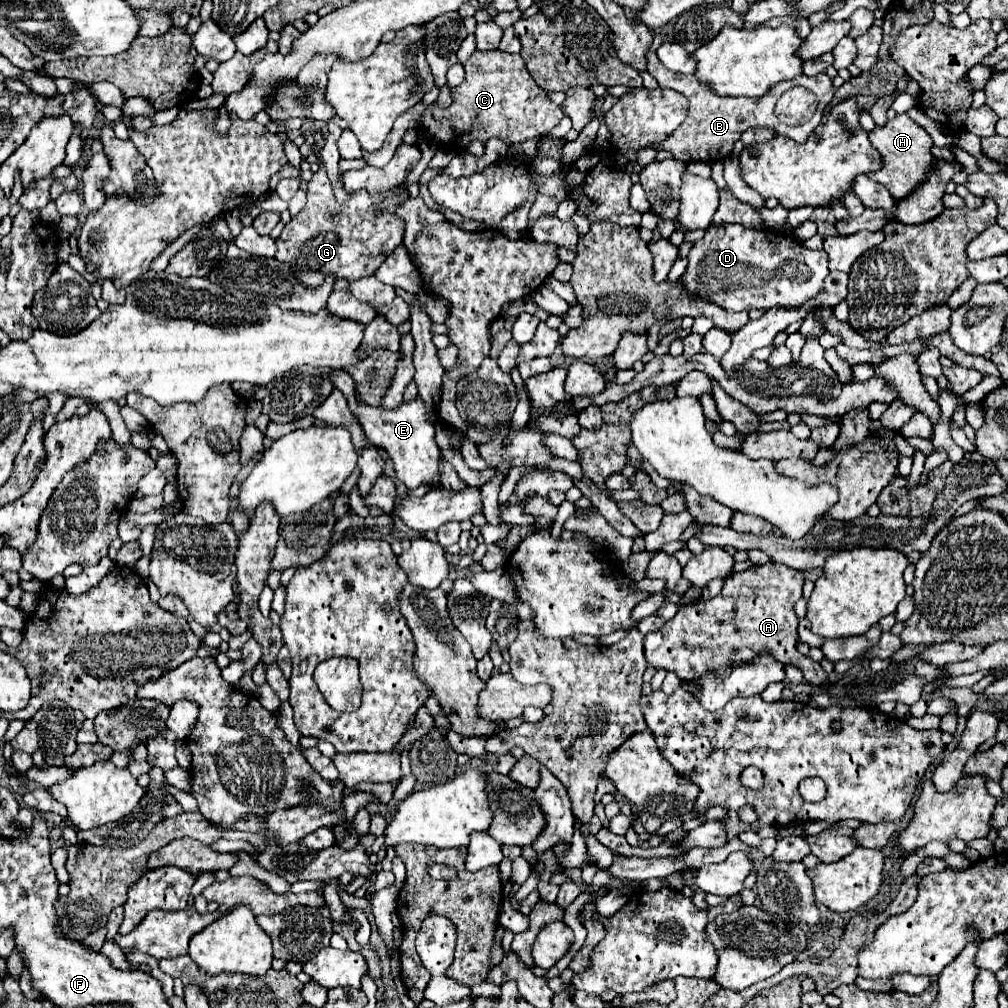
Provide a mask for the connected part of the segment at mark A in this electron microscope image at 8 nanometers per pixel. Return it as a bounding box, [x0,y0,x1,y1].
[645,565,827,685]

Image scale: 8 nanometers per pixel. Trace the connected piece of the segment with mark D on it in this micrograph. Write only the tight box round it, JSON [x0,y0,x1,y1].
[679,223,829,311]

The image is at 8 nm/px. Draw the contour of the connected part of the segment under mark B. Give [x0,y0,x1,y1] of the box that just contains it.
[647,51,835,163]

